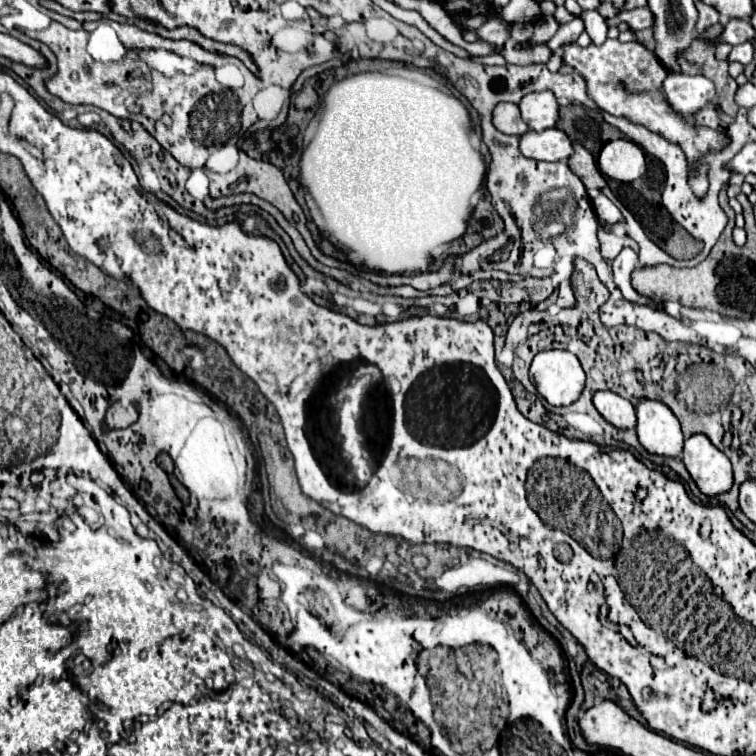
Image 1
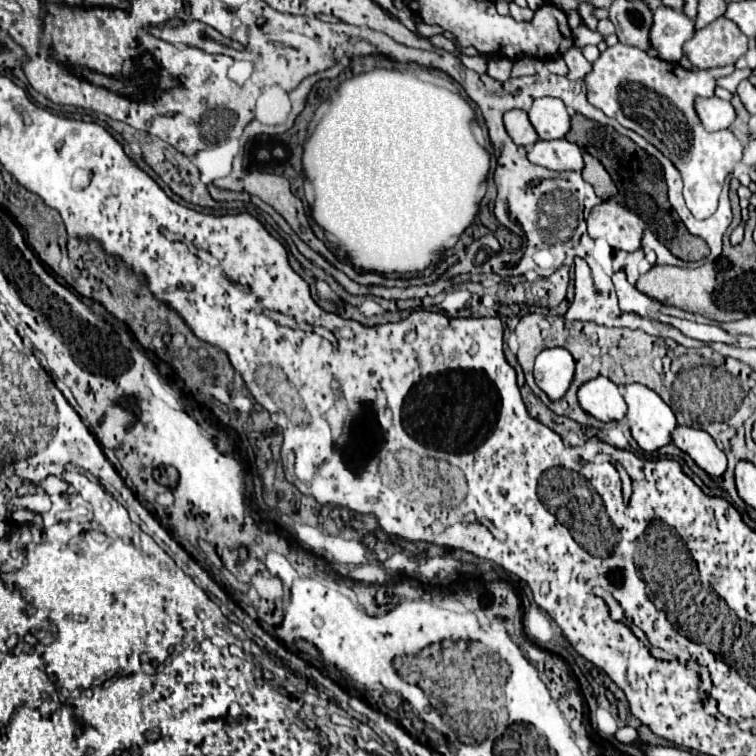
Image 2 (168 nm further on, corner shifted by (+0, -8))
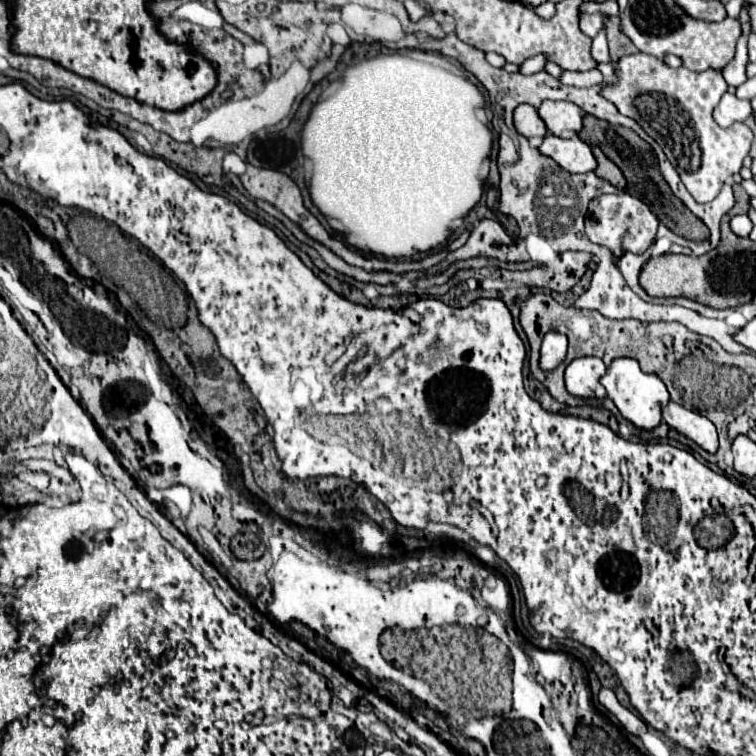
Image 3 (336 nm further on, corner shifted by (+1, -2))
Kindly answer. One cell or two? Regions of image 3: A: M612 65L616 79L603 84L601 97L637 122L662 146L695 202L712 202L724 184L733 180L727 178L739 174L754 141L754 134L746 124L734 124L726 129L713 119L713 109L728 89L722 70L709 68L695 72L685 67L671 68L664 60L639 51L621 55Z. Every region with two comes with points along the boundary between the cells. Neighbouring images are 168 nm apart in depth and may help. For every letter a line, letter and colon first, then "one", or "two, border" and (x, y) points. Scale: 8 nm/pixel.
A: one

